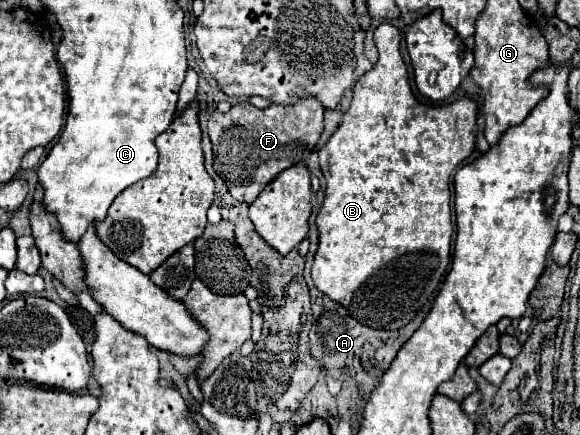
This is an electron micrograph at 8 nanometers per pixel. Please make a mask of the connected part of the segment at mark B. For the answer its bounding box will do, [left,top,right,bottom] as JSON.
[312,22,478,330]

